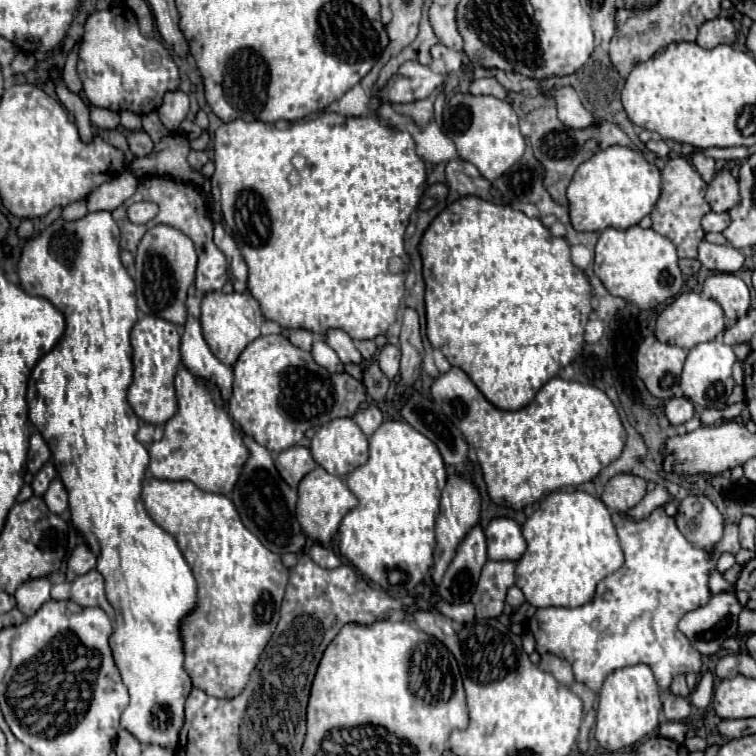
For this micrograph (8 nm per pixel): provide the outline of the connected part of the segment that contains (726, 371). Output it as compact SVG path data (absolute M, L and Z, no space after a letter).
M707 341L703 345L695 345L695 349L691 349L687 353L685 359L685 367L681 373L681 391L683 395L701 407L713 407L713 409L721 409L727 403L727 397L731 395L735 381L731 375L731 367L735 363L735 353L729 345L721 343L721 341Z

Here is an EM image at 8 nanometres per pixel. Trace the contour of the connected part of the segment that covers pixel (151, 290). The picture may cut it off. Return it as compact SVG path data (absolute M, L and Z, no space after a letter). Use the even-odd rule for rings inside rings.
M155 225L153 229L149 229L135 253L137 307L147 315L161 317L175 325L185 325L187 321L185 299L187 289L195 279L195 265L197 265L195 247L185 233L169 225Z

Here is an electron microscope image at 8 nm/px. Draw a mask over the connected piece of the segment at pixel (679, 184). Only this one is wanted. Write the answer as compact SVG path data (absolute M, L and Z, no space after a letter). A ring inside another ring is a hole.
M671 157L667 161L667 167L661 173L661 197L651 211L653 219L653 231L669 237L679 257L697 257L697 245L703 241L703 229L701 229L701 217L711 211L711 207L705 201L705 187L707 183L701 179L693 163L685 157Z

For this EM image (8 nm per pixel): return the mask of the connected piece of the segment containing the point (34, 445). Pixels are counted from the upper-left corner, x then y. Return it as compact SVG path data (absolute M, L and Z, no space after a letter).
M33 433L31 443L29 443L29 459L27 459L29 473L35 475L49 459L51 459L51 451L49 451L47 443L43 441L43 437L39 433Z

